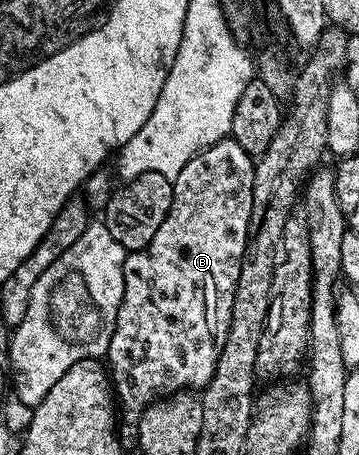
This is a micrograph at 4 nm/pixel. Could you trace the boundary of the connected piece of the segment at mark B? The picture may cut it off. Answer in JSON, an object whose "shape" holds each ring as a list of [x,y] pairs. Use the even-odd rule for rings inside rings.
{"shape":[[[232,138],[216,142],[200,154],[193,156],[188,162],[188,166],[184,166],[184,170],[180,170],[180,174],[172,181],[174,186],[172,206],[164,218],[164,222],[160,222],[160,230],[156,230],[156,234],[152,234],[152,242],[148,242],[148,246],[144,246],[139,252],[127,255],[124,262],[124,298],[120,302],[120,310],[108,353],[108,371],[112,377],[112,387],[121,411],[123,408],[126,412],[140,414],[148,404],[154,403],[155,400],[165,397],[175,390],[201,390],[212,378],[212,374],[216,370],[216,362],[220,358],[220,350],[224,350],[224,342],[228,338],[228,326],[232,322],[234,291],[236,290],[236,282],[240,278],[242,259],[246,253],[248,226],[252,218],[254,166],[255,161],[246,153],[244,146],[240,146]]]}

